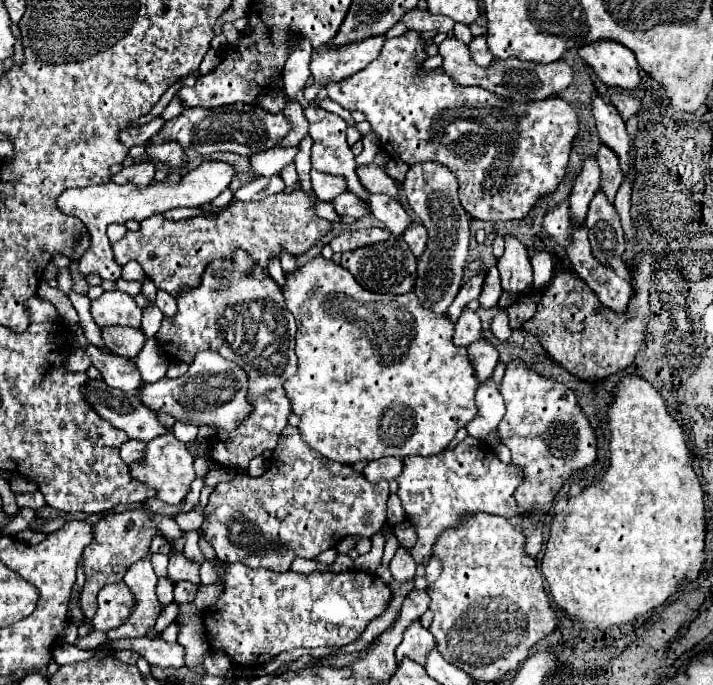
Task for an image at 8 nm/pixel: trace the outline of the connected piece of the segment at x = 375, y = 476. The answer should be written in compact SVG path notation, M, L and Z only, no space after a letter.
M380 458L376 462L368 462L364 468L364 476L368 482L380 482L380 480L394 480L402 472L402 460L400 458Z

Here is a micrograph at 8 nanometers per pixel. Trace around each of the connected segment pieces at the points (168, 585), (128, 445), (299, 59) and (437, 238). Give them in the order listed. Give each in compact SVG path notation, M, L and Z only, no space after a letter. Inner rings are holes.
M168 576L158 578L158 588L156 588L156 592L158 592L158 600L160 600L162 606L166 606L166 604L170 604L170 602L174 600L174 598L172 598L172 590L174 590L174 582L172 582Z
M128 440L128 442L124 442L120 446L120 456L122 456L122 460L126 464L132 464L132 462L136 462L136 460L140 460L144 456L144 448L146 448L144 442L140 442L140 440Z
M300 42L296 50L288 56L288 62L284 66L284 76L282 76L282 92L286 94L288 100L296 100L296 94L306 88L306 82L310 78L310 62L312 62L312 46L308 42Z
M440 162L412 164L404 178L404 192L410 208L428 230L428 244L418 258L418 278L414 294L422 306L434 314L446 314L462 286L462 274L470 252L470 214L458 200L458 178ZM456 268L456 274L454 274Z

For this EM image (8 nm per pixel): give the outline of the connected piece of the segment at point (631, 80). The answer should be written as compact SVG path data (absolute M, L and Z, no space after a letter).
M616 40L590 42L580 46L578 54L608 86L636 88L640 84L640 70L634 52Z

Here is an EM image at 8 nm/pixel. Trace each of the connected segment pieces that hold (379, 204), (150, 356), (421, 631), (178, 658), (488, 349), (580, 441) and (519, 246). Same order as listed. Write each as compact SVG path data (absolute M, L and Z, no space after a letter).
M370 194L370 210L372 214L396 236L404 232L404 228L412 222L402 208L398 198L390 198L386 194Z
M146 336L144 348L134 358L134 362L136 362L136 366L138 366L144 382L156 382L156 380L160 380L160 378L166 376L168 362L166 362L164 352L160 350L160 346L158 346L158 342L154 338Z
M420 620L412 622L408 626L408 630L404 632L404 638L400 642L400 646L396 648L396 658L412 658L418 664L424 664L424 658L428 654L428 650L432 650L436 646L432 634L420 624Z
M126 638L126 640L108 640L110 650L102 650L100 646L90 650L92 658L96 662L110 658L114 652L130 648L136 650L138 654L142 654L148 664L156 664L156 666L172 666L172 668L180 668L184 666L184 648L176 642L176 644L168 644L164 640L150 640L150 638Z
M480 340L474 342L474 346L468 346L468 358L472 368L476 370L476 378L480 384L484 384L492 376L498 364L498 352L488 340Z
M518 360L506 366L500 394L506 402L506 414L498 424L500 440L510 448L512 462L524 472L524 480L516 488L518 512L548 512L562 482L596 460L590 422L578 408L572 390L556 380L538 376Z
M504 236L506 248L498 258L496 268L502 278L502 288L512 294L520 294L532 288L532 264L526 246L514 236Z

